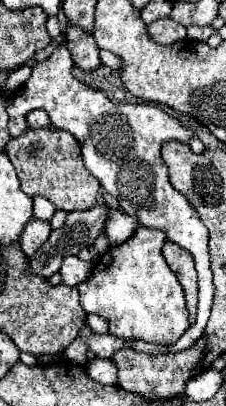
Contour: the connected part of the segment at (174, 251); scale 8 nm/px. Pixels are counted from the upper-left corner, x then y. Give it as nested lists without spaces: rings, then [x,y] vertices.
[[[166,243],[162,249],[162,255],[168,263],[168,267],[176,273],[180,285],[184,287],[186,293],[186,305],[190,313],[190,323],[196,323],[196,305],[198,305],[198,285],[196,285],[196,269],[194,269],[194,259],[192,255],[178,247],[176,243]]]

